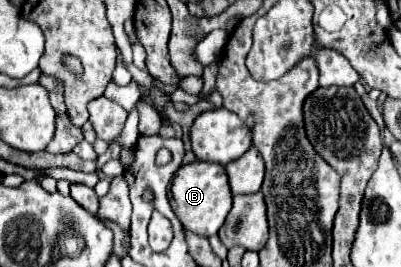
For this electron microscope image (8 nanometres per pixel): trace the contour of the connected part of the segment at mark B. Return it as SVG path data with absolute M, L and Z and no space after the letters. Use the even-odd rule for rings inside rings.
M201 160L181 166L171 182L171 208L175 210L185 230L203 238L217 234L231 210L231 190L225 168L221 164Z

